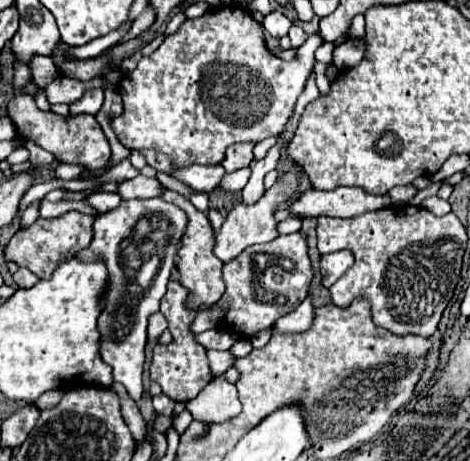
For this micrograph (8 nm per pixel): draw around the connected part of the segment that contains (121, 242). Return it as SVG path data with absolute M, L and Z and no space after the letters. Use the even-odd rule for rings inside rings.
M162 198L122 200L114 210L96 216L94 240L90 248L76 254L84 262L100 258L108 266L108 294L104 298L104 312L98 326L102 334L100 354L102 360L112 366L114 380L126 386L134 402L138 402L142 396L142 366L148 316L160 310L160 300L166 294L170 272L176 266L174 256L178 254L186 222L188 220L184 210L170 202L164 202ZM148 260L156 260L158 270L148 284L140 284L140 272Z

